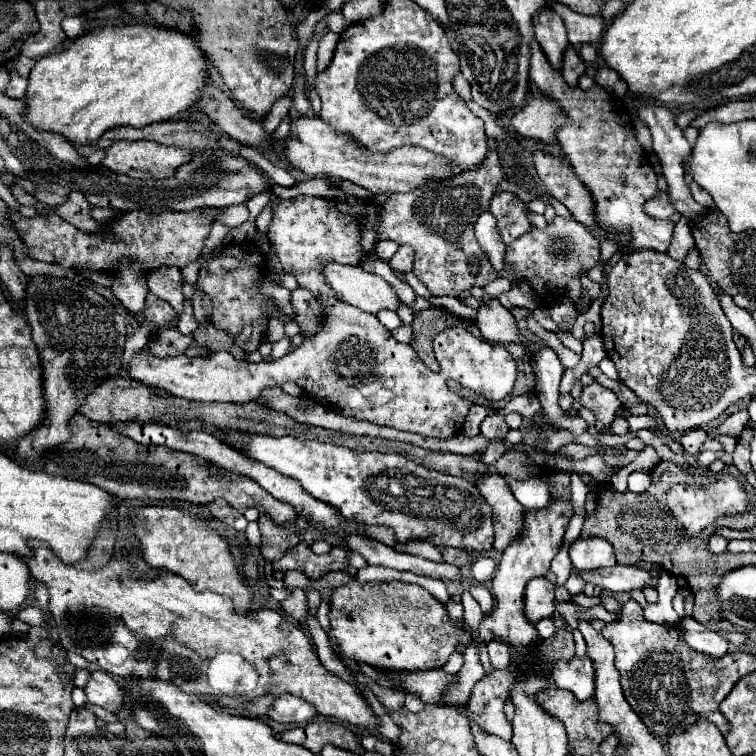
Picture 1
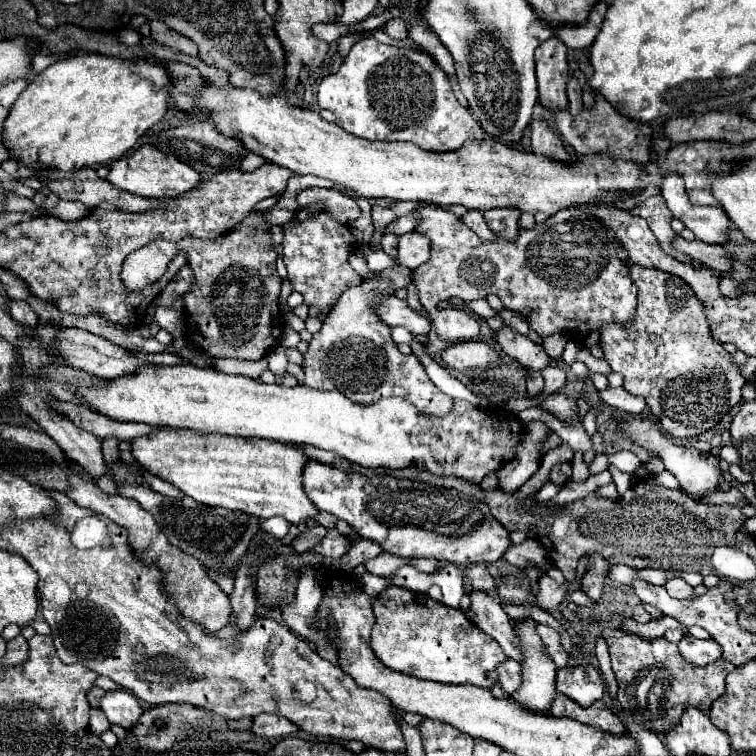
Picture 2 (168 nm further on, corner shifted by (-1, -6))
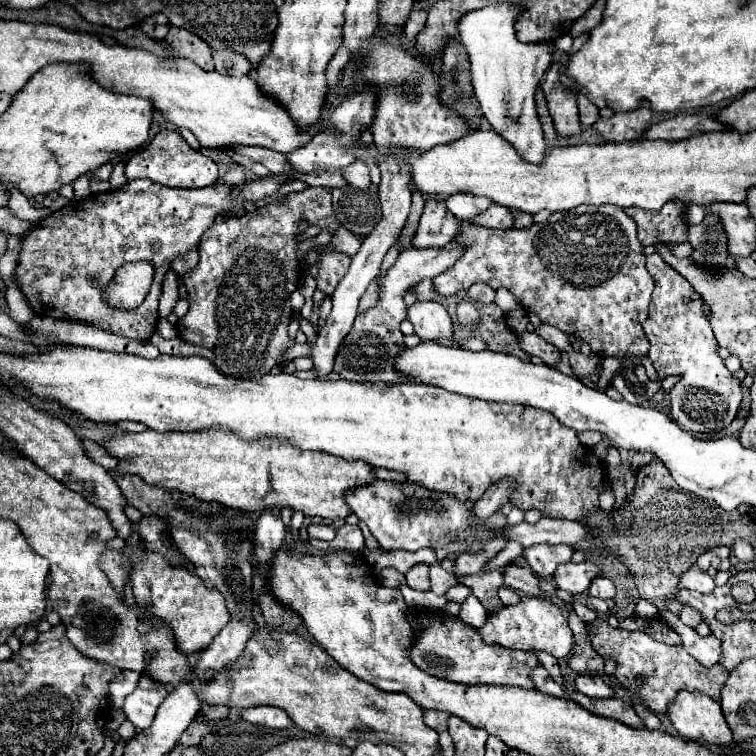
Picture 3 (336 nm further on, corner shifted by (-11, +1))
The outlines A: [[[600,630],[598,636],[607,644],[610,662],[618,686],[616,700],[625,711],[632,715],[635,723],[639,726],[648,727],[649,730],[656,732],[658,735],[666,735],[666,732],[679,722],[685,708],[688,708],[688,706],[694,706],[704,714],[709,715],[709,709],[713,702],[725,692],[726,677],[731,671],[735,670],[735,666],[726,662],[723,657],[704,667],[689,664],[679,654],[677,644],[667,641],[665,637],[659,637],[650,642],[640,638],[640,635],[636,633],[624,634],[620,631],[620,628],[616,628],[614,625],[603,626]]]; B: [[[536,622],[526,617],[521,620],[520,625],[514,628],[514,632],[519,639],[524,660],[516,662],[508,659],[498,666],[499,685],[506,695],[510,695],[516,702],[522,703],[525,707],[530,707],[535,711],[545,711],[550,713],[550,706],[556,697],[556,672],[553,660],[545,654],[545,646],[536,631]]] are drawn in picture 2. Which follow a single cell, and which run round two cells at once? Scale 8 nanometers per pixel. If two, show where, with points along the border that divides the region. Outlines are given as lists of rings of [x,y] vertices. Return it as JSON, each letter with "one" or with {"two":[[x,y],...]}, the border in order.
{"A":"one","B":{"two":[[520,662],[520,687],[517,691],[509,694]]}}

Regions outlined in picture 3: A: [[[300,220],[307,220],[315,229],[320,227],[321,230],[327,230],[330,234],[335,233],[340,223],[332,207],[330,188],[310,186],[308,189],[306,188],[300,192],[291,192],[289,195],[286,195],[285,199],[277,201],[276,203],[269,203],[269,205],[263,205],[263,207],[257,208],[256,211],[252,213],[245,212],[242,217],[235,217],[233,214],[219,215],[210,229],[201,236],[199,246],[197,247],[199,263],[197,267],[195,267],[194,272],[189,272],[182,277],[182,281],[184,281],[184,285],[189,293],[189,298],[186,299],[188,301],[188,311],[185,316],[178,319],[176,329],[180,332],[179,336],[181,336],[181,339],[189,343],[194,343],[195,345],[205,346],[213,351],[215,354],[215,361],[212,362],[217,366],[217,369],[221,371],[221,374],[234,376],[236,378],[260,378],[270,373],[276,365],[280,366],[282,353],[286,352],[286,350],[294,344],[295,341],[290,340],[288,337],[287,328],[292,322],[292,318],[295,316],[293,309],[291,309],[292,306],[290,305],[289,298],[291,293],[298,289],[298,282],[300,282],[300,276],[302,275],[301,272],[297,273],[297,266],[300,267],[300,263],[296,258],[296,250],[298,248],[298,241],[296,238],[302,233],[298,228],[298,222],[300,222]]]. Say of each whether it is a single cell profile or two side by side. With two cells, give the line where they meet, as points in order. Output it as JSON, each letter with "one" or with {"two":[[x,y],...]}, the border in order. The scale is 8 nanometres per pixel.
{"A":"one"}

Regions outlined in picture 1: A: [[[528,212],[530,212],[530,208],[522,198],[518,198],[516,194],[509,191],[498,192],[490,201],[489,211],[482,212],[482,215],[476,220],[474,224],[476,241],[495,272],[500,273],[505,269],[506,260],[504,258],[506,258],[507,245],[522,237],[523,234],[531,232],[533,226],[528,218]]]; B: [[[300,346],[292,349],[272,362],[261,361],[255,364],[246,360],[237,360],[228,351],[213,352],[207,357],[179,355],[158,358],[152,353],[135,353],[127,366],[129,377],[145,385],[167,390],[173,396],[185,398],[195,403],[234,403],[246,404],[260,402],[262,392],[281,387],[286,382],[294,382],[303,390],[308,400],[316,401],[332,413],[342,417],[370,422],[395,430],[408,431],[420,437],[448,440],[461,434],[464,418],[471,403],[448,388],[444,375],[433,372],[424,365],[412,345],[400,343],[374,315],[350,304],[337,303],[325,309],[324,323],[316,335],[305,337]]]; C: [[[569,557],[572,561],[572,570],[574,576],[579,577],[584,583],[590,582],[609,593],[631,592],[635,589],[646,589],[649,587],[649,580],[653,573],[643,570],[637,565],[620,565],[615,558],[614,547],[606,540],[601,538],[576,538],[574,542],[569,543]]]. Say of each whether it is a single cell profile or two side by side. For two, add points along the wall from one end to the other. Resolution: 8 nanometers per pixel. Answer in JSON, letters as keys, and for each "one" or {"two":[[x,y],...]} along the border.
{"A":{"two":[[490,211],[496,221],[496,229],[500,238],[506,245]]},"B":"one","C":{"two":[[616,564],[588,570],[572,567]]}}

